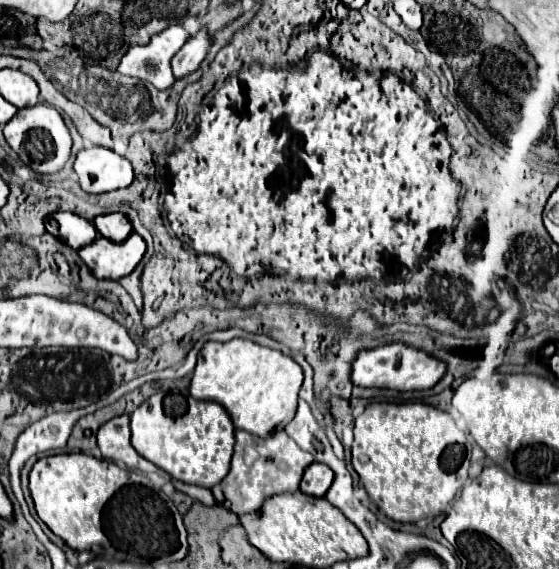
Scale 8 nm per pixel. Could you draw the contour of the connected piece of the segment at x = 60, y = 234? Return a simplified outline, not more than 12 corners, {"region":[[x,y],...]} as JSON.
{"region":[[71,212],[49,214],[45,228],[73,250],[97,236],[91,222]]}

